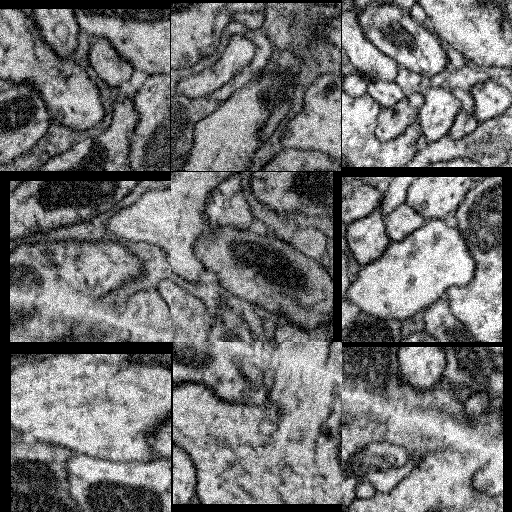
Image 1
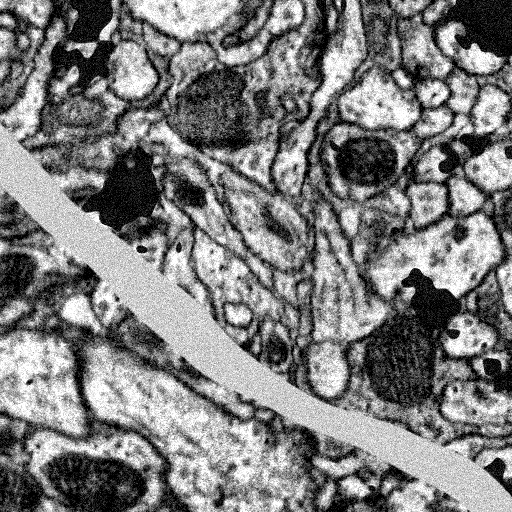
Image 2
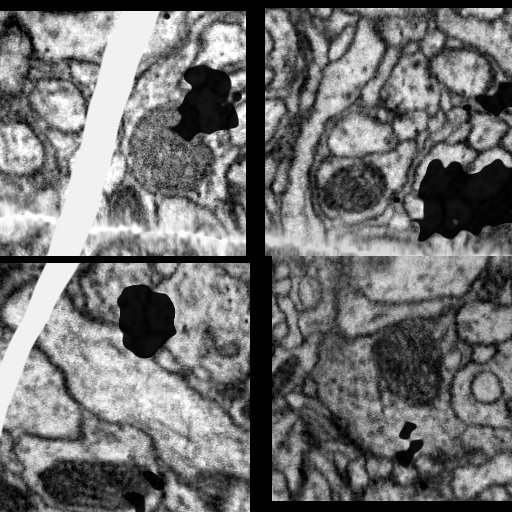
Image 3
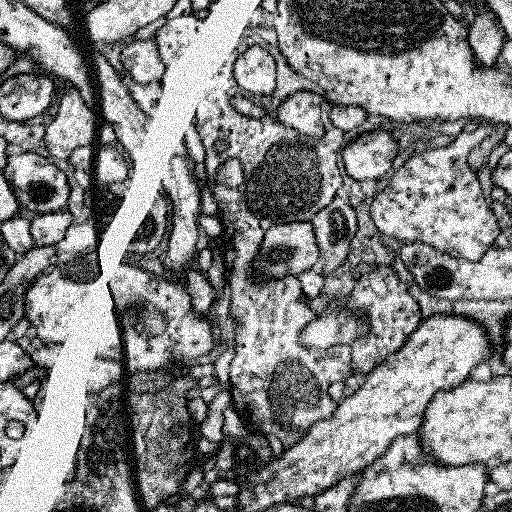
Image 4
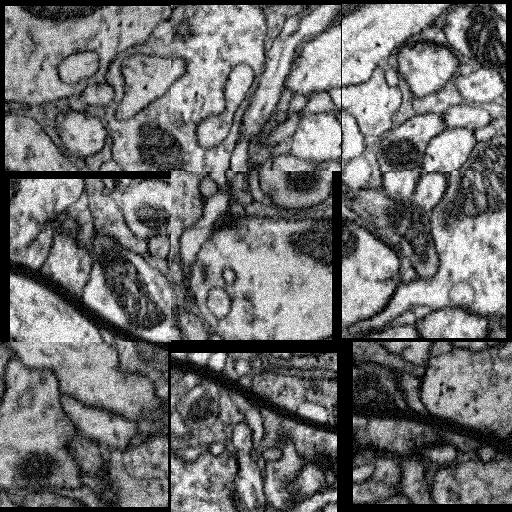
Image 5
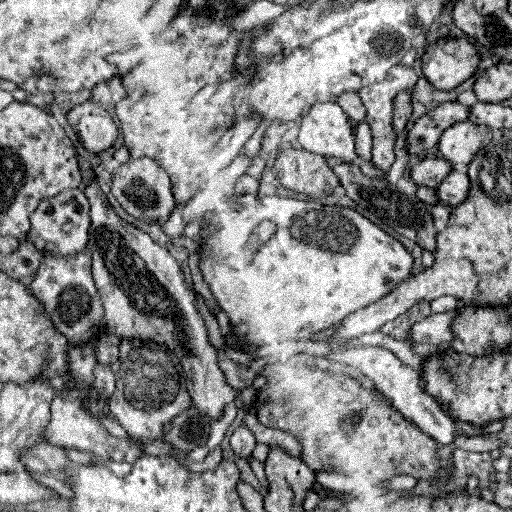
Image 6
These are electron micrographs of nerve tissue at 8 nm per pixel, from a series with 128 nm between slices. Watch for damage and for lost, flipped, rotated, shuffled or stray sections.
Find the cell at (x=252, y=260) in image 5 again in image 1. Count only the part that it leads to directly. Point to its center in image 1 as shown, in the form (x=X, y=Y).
(x=411, y=275)

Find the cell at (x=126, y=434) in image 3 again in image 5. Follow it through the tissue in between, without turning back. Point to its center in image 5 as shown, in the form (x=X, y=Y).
(x=27, y=442)

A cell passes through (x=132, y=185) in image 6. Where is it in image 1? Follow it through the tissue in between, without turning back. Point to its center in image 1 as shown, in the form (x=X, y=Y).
(x=267, y=271)

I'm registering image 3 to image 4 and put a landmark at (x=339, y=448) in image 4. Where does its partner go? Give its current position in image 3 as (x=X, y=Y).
(x=151, y=414)

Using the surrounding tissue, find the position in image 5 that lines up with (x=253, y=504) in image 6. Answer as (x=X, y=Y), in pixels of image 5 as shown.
(x=254, y=493)

